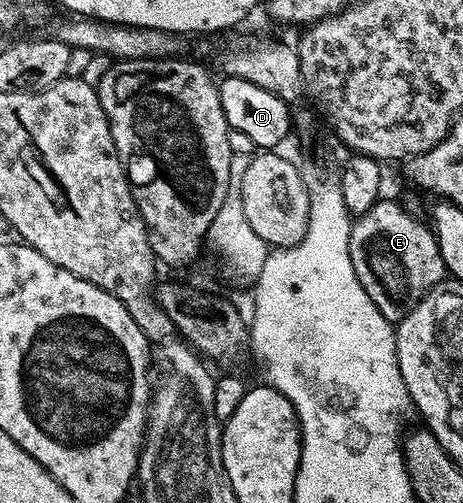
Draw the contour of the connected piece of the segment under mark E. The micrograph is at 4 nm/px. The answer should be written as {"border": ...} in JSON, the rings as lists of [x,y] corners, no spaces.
{"border":[[[380,198],[366,214],[352,223],[349,254],[353,258],[353,270],[357,270],[361,286],[365,286],[365,294],[373,298],[377,310],[381,310],[381,314],[385,314],[385,318],[392,322],[404,320],[415,309],[420,298],[447,276],[447,267],[441,258],[435,233],[424,221],[422,224],[421,221],[414,220],[401,205],[394,204],[387,198]]]}

